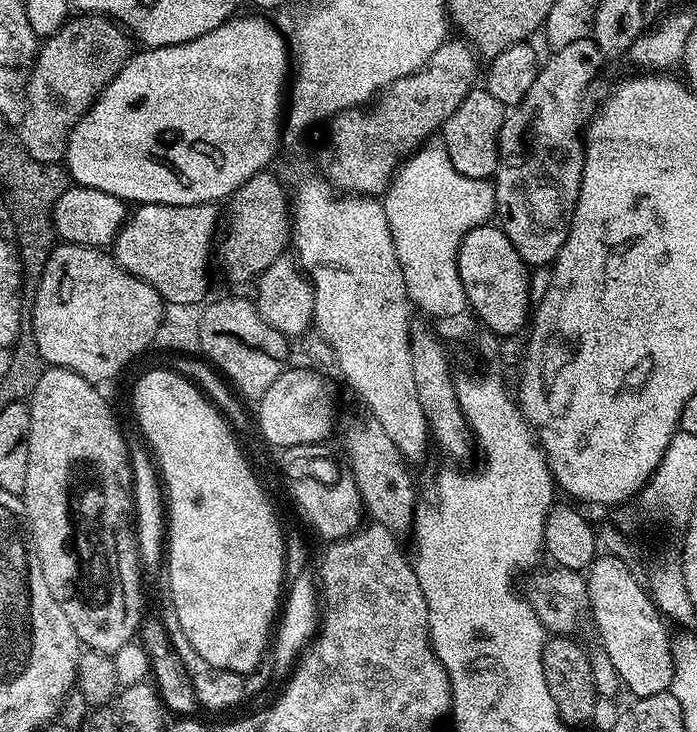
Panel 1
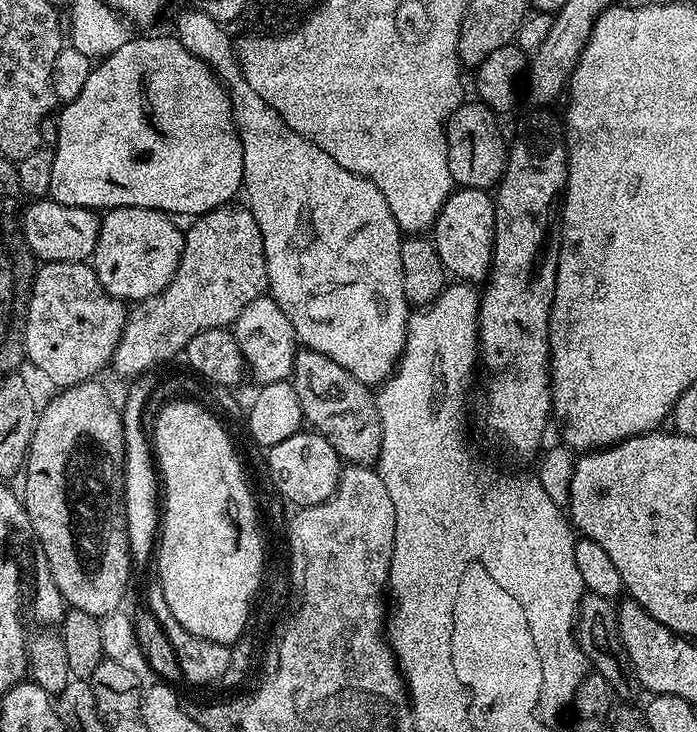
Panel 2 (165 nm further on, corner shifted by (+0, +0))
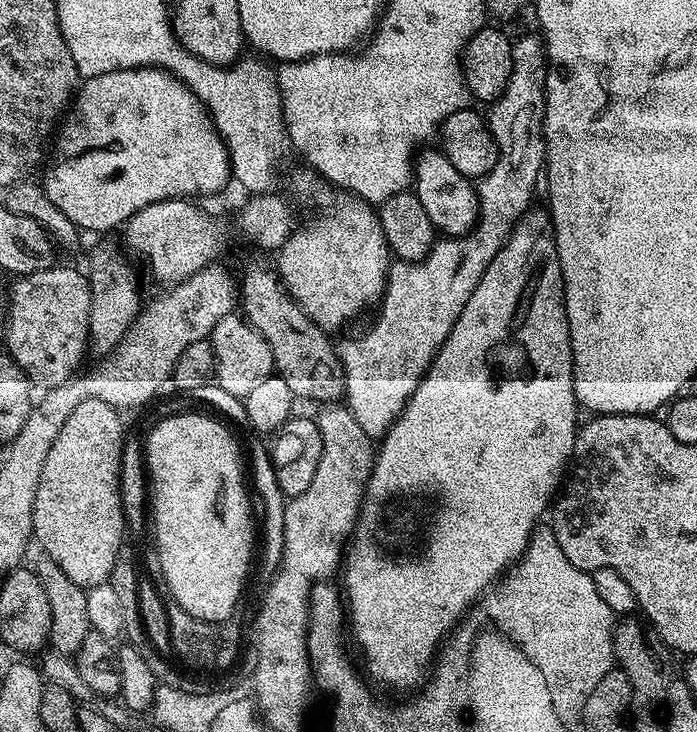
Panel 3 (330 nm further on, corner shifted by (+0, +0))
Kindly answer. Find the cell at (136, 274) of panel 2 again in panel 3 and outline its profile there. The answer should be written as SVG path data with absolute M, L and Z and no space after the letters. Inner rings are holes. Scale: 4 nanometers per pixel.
M110 242L100 245L92 254L88 269L91 290L90 322L88 323L88 350L96 358L103 358L120 344L142 307L138 278L129 262L122 260L117 248Z

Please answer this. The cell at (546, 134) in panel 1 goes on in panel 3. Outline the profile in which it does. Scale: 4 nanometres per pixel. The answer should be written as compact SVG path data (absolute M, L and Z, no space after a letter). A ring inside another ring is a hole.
M532 206L524 211L520 221L513 226L510 238L504 243L502 250L494 254L490 266L486 266L486 274L482 274L478 286L474 286L470 302L462 306L462 314L458 314L454 330L450 330L446 342L442 342L431 366L418 382L414 394L410 394L404 409L379 441L374 452L368 488L360 507L360 516L356 519L356 529L346 545L346 555L342 561L344 592L348 595L346 620L347 623L348 620L352 623L352 636L368 663L367 679L377 680L378 683L385 684L388 688L397 688L400 692L407 688L419 689L429 679L430 669L445 637L467 616L469 608L523 557L533 532L541 523L540 515L549 511L572 459L578 427L578 405L574 394L572 343L564 305L564 279L556 253L556 235L551 215L547 207L536 207Z

